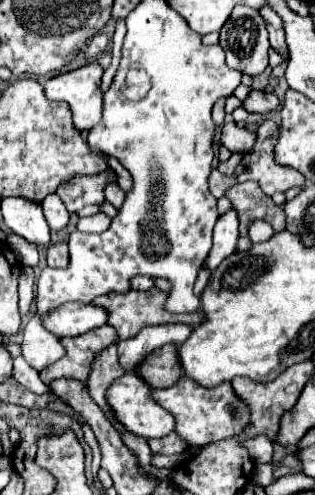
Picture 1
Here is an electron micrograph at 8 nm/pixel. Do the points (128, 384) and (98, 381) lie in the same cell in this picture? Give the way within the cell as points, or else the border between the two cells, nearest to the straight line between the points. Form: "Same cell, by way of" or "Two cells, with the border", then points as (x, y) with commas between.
Two cells, with the border (125, 374), (119, 379), (113, 380), (113, 383), (109, 384), (107, 392), (109, 406), (112, 408), (117, 422), (121, 423)

